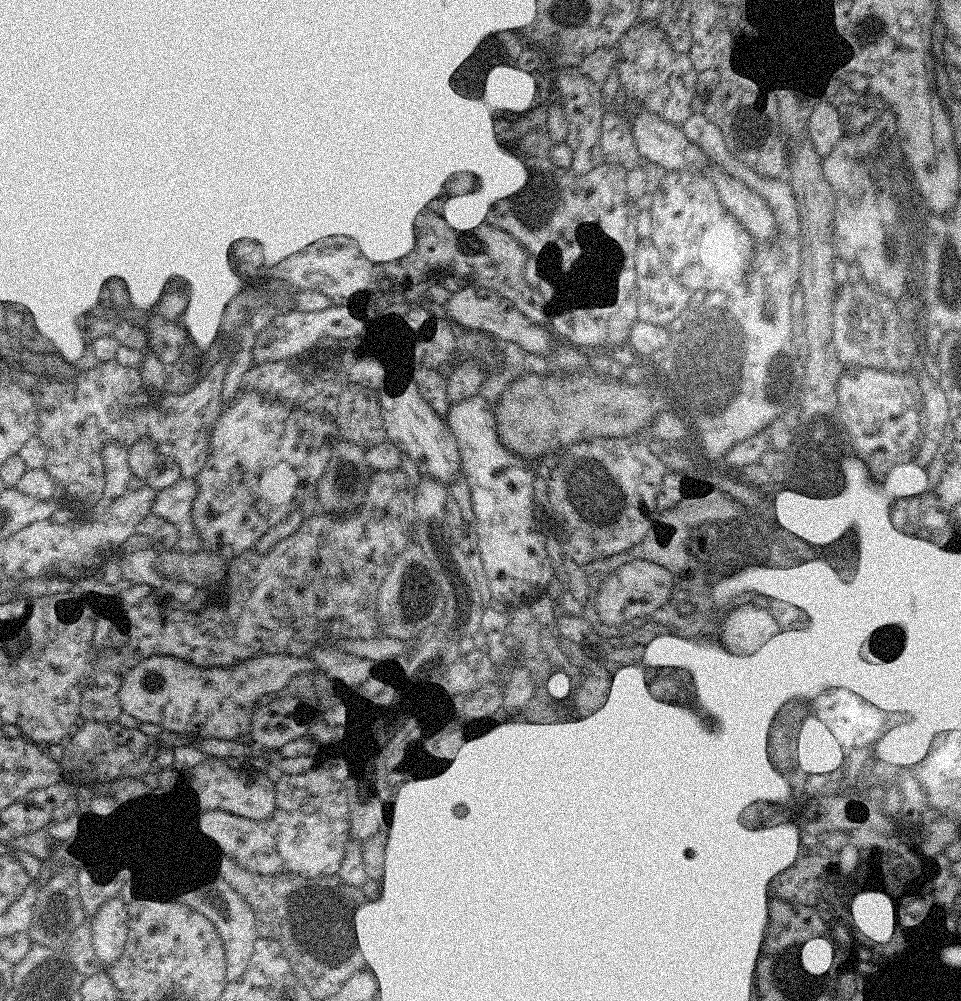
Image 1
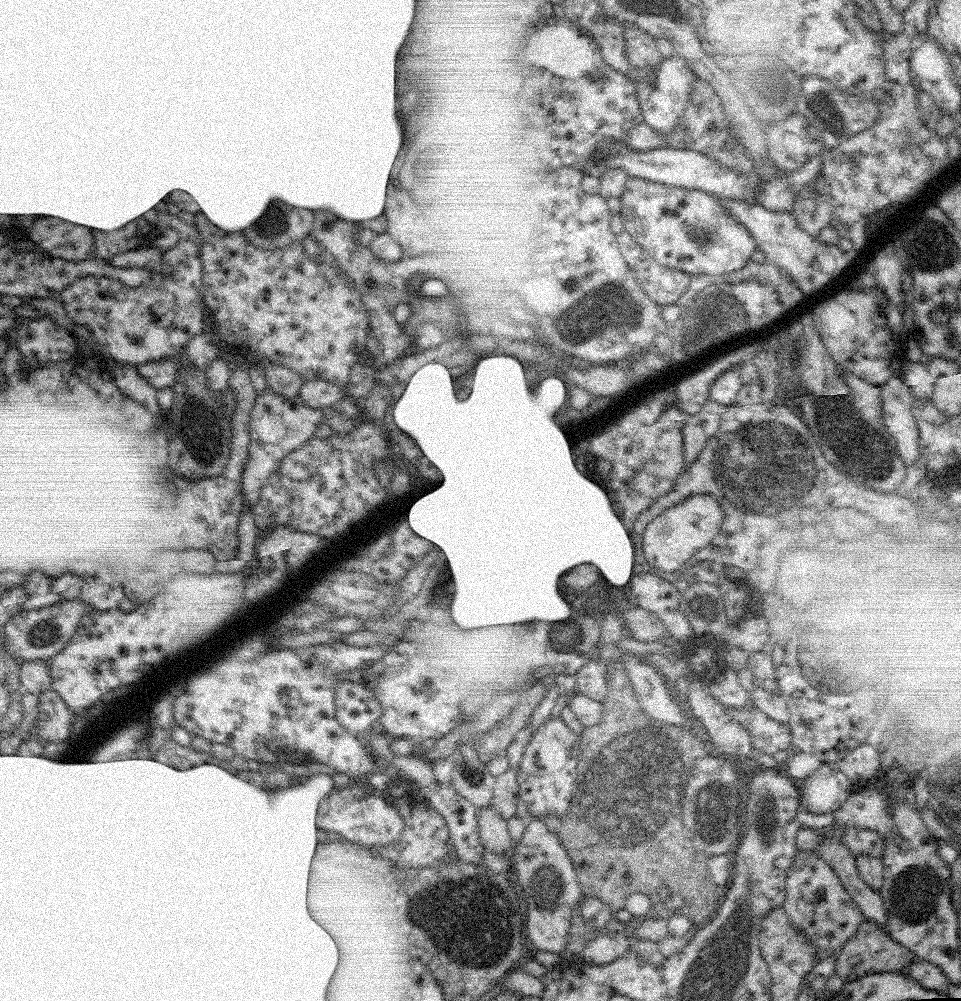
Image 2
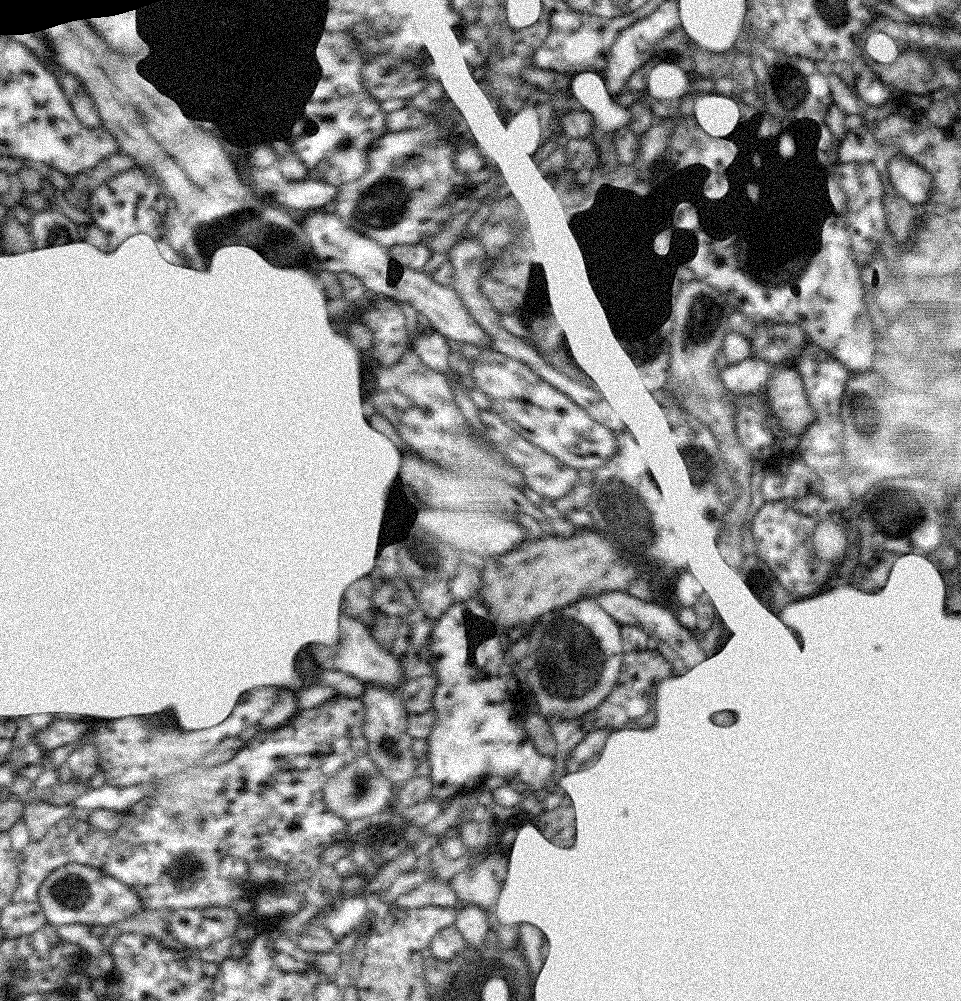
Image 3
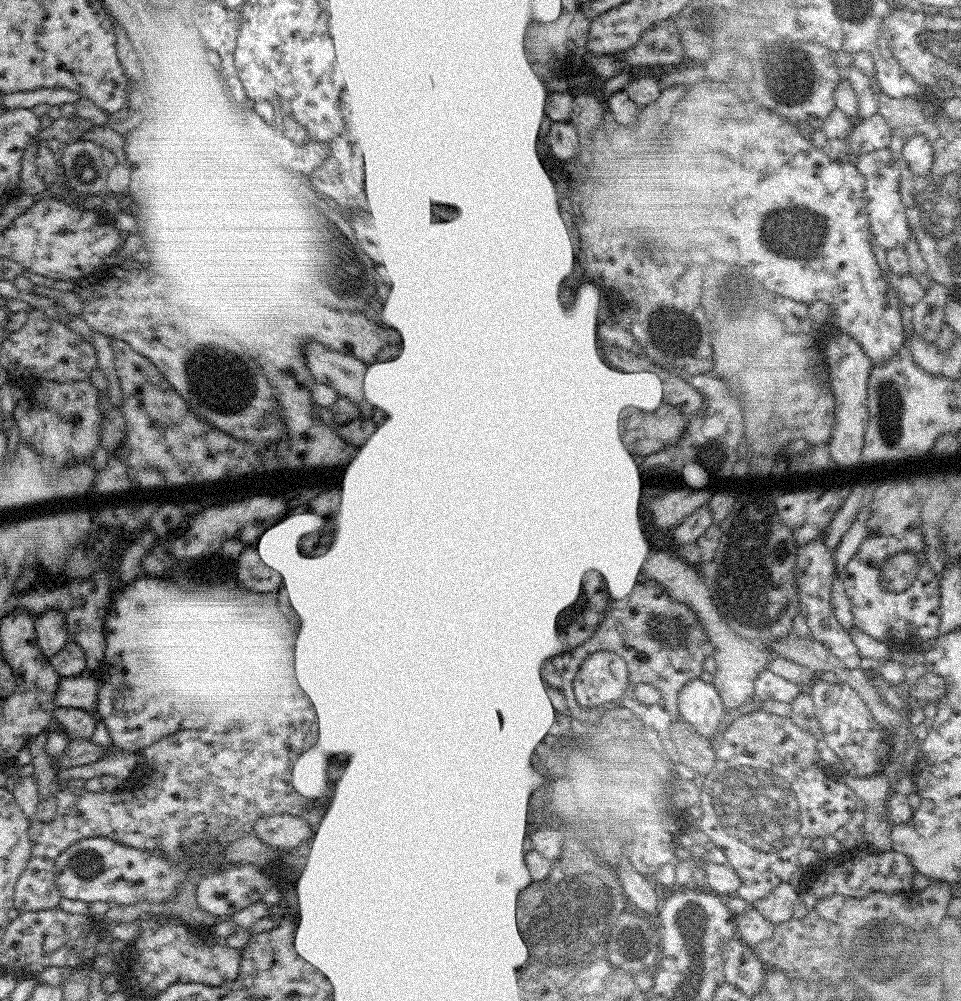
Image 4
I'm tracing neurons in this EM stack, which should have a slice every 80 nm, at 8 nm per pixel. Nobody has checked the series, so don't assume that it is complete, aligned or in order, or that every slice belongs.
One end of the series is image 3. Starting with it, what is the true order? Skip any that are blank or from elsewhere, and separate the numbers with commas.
3, 4, 1, 2

